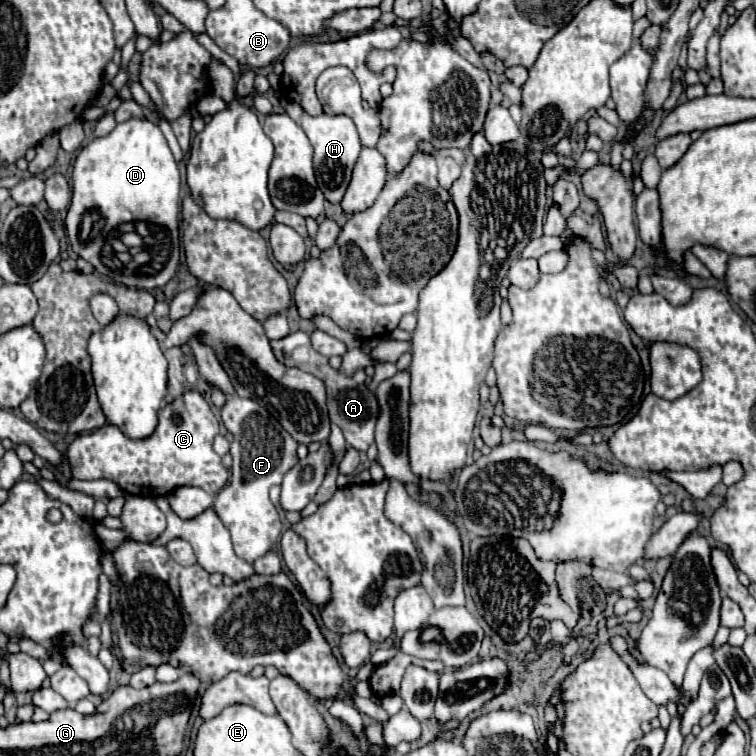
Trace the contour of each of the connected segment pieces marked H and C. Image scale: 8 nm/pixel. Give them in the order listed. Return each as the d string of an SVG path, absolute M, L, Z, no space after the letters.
M282 99L282 107L304 129L304 133L308 135L308 139L314 147L314 171L316 171L316 181L318 181L320 191L324 193L324 197L330 203L340 203L340 199L344 197L346 187L350 183L352 167L362 149L354 121L346 115L324 115L322 113L322 115L312 117L304 109L300 109L298 103L286 101L286 99Z
M188 391L180 399L172 401L160 411L160 423L156 431L142 441L132 441L128 437L122 437L120 429L114 425L104 425L92 433L82 433L78 435L70 447L68 447L68 461L72 467L74 479L110 479L114 481L122 491L130 495L140 495L140 497L160 497L172 493L172 489L182 487L182 485L196 485L202 487L204 491L216 495L226 483L230 471L222 465L220 457L212 451L212 441L218 435L218 419L214 417L210 405L202 399L200 393Z

